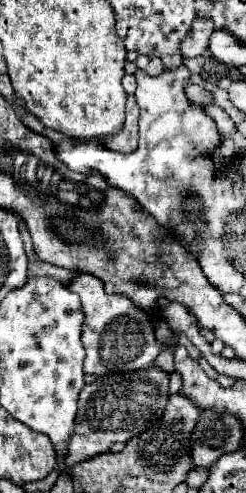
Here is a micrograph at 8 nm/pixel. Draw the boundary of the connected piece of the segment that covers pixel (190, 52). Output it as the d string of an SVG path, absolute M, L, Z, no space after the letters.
M199 20L193 22L193 28L185 42L181 42L181 54L185 58L197 58L203 52L209 50L209 38L213 34L213 22L209 20Z

